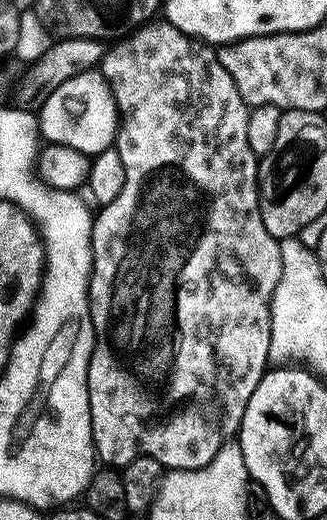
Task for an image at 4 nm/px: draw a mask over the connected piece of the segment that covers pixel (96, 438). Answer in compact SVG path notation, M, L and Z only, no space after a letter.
M166 22L148 23L122 40L125 41L104 55L101 71L111 88L119 113L113 147L121 154L121 162L125 162L125 186L121 186L121 194L117 194L117 198L139 203L131 223L129 251L131 256L139 256L139 260L144 260L147 272L139 272L139 276L127 276L127 280L123 280L123 284L127 284L127 292L123 292L123 296L111 296L111 264L99 264L99 268L91 268L91 288L87 291L95 331L95 345L87 371L91 437L98 463L115 470L123 469L139 456L153 458L167 470L193 470L213 462L224 444L238 433L245 406L249 406L253 390L257 390L264 372L268 371L273 323L271 299L274 296L276 299L281 288L283 249L280 241L275 240L269 230L265 230L265 222L261 222L259 160L253 150L249 150L249 137L245 131L249 105L241 98L241 94L237 94L237 86L233 78L229 78L229 70L221 66L218 51Z

